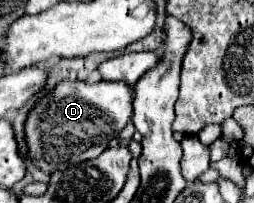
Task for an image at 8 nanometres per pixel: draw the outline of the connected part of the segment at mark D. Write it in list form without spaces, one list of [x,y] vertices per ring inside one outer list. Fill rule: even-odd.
[[[64,80],[56,84],[56,88],[50,94],[38,98],[28,112],[28,118],[24,122],[24,140],[28,146],[28,158],[32,160],[36,168],[40,168],[46,174],[64,172],[70,166],[82,164],[84,160],[90,160],[102,154],[108,148],[110,140],[114,140],[120,134],[120,130],[126,126],[130,116],[132,116],[132,86],[104,82],[104,80],[96,84]]]

